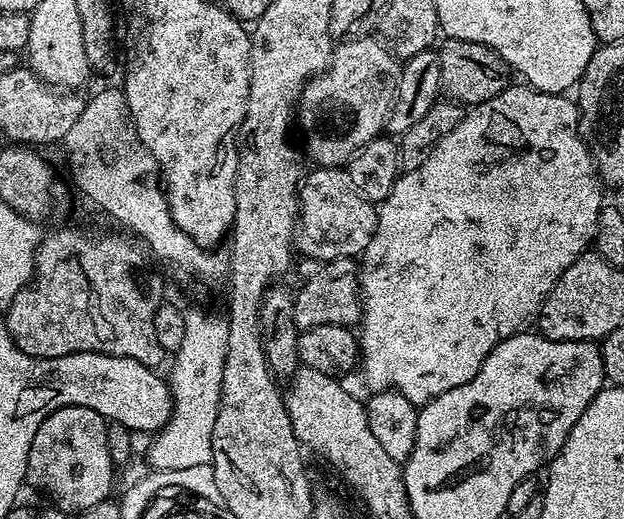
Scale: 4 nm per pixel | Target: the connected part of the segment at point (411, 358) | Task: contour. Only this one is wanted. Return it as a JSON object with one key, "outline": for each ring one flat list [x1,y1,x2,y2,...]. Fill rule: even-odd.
{"outline":[[510,85,491,101,470,106,463,121,435,145,431,157,419,169,405,171,379,205,377,231,367,249,359,256,359,286,361,288,361,322,359,324,359,371,365,374,370,392,402,391,407,401,418,405,431,402,447,389,467,385,483,365,483,361,507,337,528,332,541,314,541,306,559,281,559,277,593,247,595,229,603,206,603,184,595,174,593,154,577,132,577,104,564,94,549,95,528,85]]}

